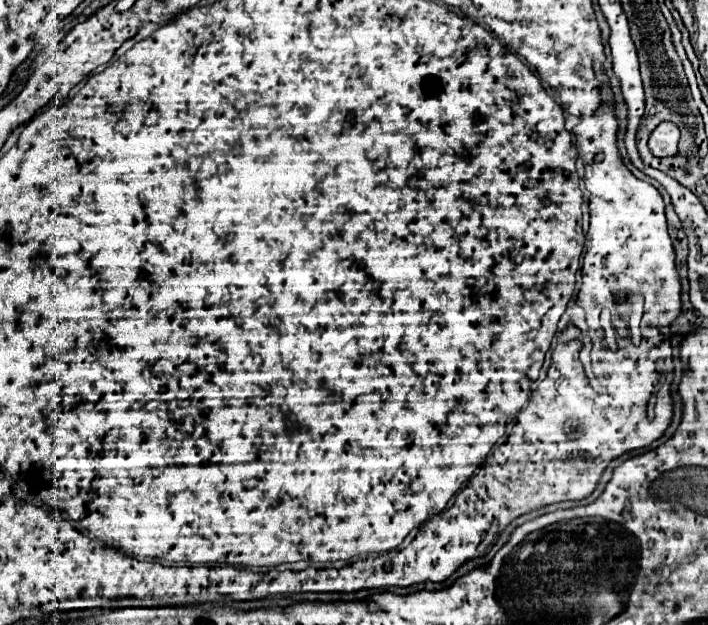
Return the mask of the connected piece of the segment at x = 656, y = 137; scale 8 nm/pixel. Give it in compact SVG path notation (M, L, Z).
M662 121L654 131L652 137L648 141L650 151L656 157L666 157L666 155L674 155L678 151L678 137L680 131L676 125L672 125L670 121Z

